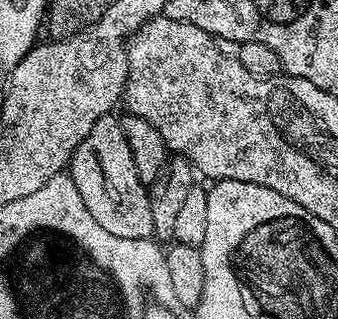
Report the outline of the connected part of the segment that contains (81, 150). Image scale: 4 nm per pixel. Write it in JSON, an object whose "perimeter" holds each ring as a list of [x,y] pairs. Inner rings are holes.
{"perimeter":[[[115,114],[103,115],[94,129],[86,133],[86,141],[82,141],[72,154],[70,174],[74,185],[78,185],[82,205],[90,209],[90,217],[94,217],[106,233],[131,239],[153,238],[148,187],[138,177],[138,169],[134,169],[134,157],[130,157],[130,145],[126,145],[126,133]]]}

